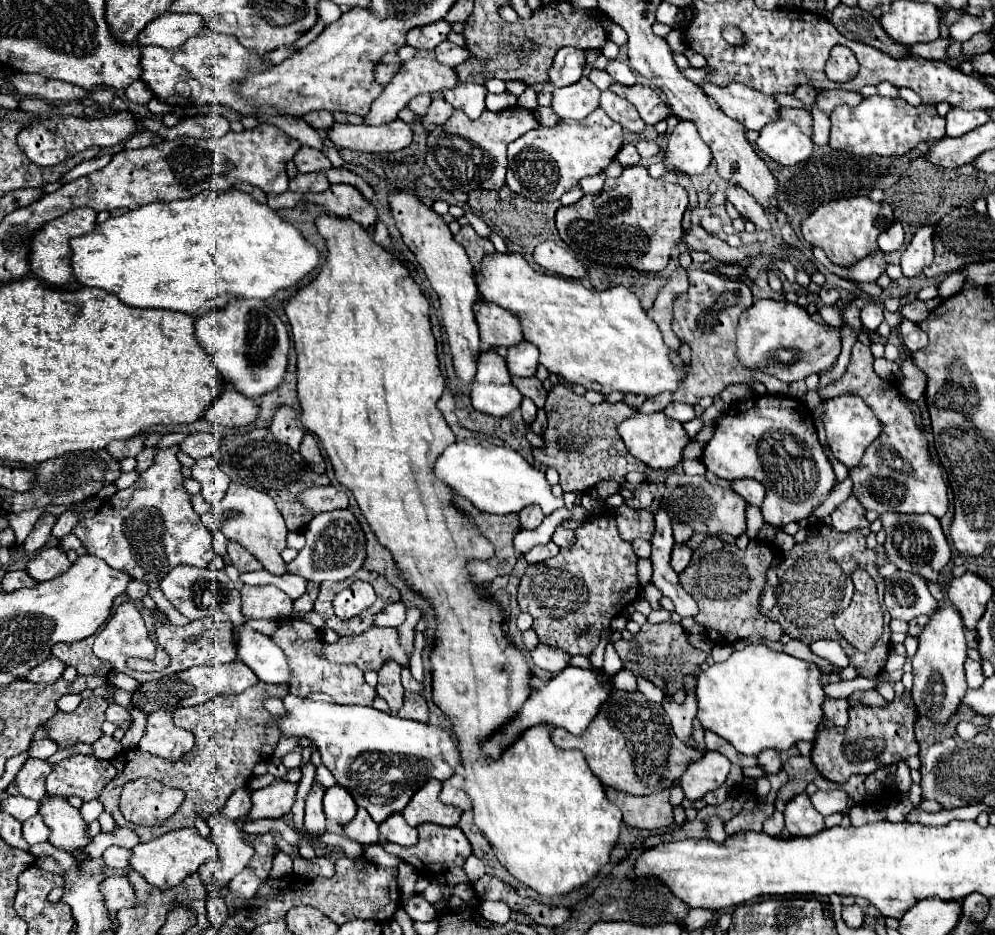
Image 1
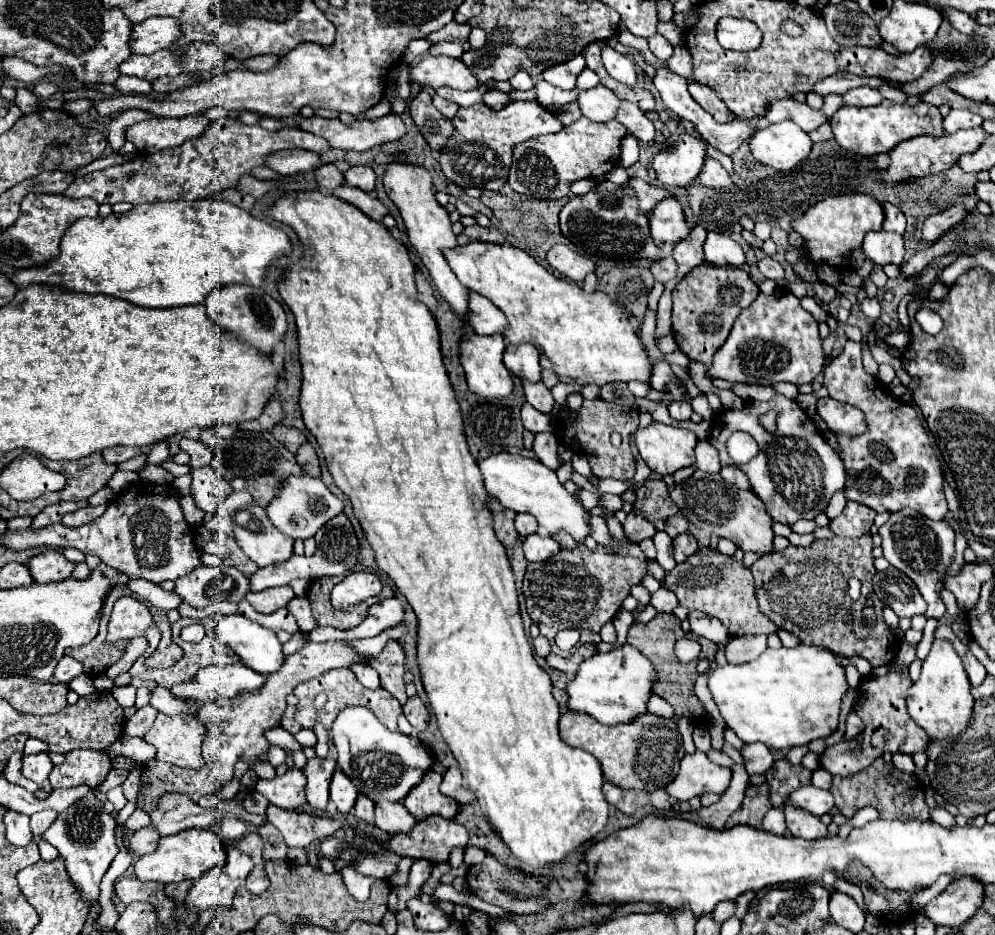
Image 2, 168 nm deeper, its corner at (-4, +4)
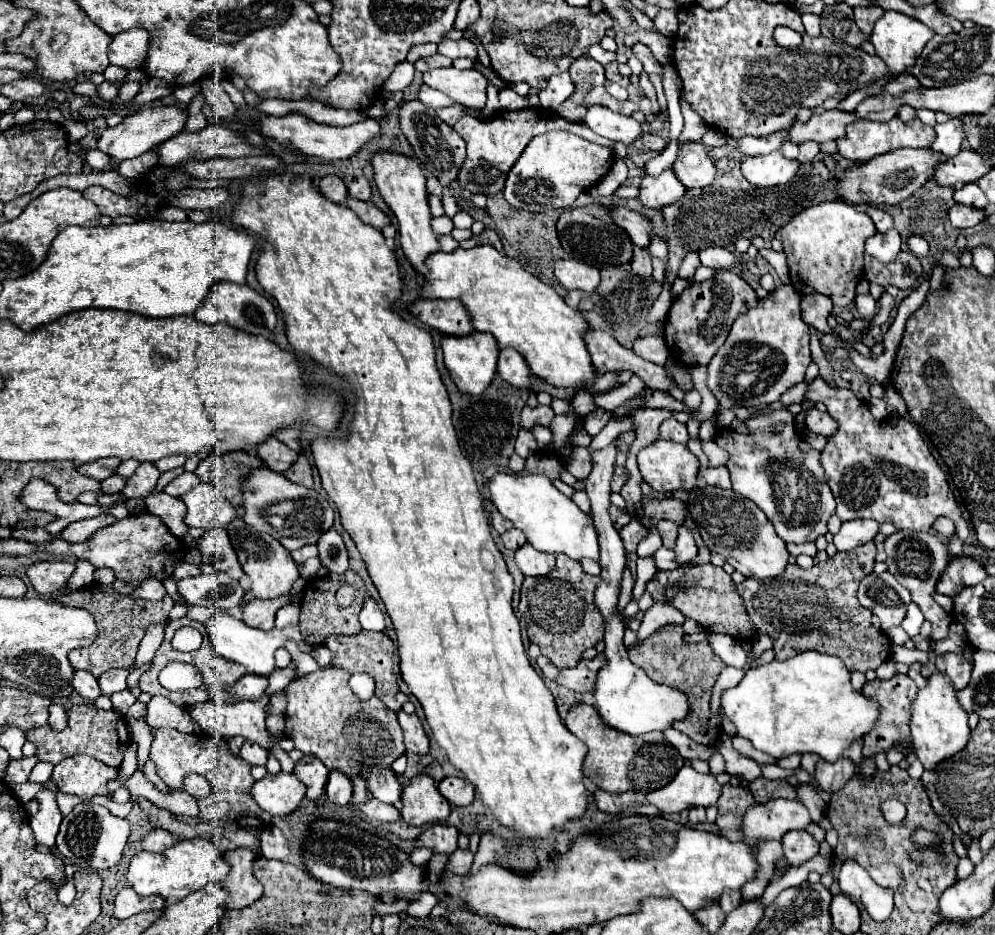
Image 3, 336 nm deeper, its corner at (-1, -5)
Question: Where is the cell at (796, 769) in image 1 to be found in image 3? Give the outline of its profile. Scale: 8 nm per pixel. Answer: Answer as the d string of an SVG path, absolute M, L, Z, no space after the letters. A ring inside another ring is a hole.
M764 776L750 782L750 792L754 794L756 802L760 802L760 804L770 802L774 798L788 798L788 800L796 798L794 786L790 786L786 780L768 780Z

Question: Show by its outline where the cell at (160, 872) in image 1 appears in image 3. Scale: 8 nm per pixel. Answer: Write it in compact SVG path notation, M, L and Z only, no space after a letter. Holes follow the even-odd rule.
M192 838L176 842L174 846L166 848L162 854L150 854L150 852L136 854L130 862L126 878L140 896L158 894L162 898L182 900L190 892L196 892L210 882L224 880L228 872L230 864L224 860L224 856L216 850L216 846L208 838Z

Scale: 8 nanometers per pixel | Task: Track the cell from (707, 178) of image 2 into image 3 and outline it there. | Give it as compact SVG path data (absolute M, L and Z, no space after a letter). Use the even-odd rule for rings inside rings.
M688 142L684 146L680 144L672 170L678 174L680 182L686 188L704 188L710 186L716 178L716 166L708 158L706 148L698 142Z

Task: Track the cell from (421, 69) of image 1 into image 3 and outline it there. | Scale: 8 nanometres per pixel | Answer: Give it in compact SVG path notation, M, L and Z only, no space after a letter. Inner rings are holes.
M434 68L424 72L424 84L448 94L452 100L466 108L484 108L486 104L486 76L478 70Z

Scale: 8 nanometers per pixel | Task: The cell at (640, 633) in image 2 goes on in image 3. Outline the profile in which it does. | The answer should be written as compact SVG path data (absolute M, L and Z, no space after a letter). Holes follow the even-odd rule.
M668 624L668 626L660 628L658 632L654 632L652 636L648 636L646 640L632 644L628 648L628 654L630 654L632 662L638 664L654 682L666 684L666 686L686 694L688 704L690 704L690 714L686 714L686 718L682 718L682 722L676 720L674 728L680 730L682 734L690 736L698 744L712 746L712 744L716 744L716 738L720 734L720 724L718 724L718 716L714 716L710 712L710 694L712 694L712 686L714 686L720 670L724 668L724 662L714 652L710 652L706 642L684 644L682 636L684 636L684 630L681 625Z

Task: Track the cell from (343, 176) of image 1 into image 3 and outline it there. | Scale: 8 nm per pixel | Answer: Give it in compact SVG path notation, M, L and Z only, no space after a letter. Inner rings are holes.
M362 176L362 178L354 178L350 184L348 184L348 194L352 198L358 198L358 200L370 200L370 182Z

